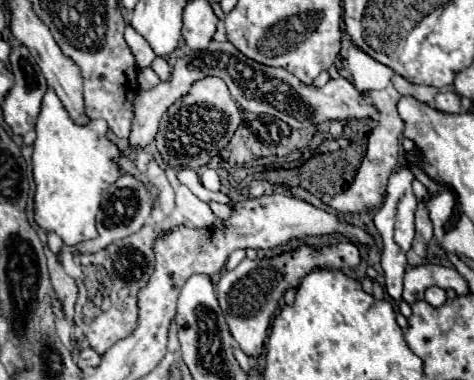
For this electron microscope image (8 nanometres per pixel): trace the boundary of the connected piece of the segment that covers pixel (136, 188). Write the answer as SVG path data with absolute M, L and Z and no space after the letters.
M123 174L115 184L109 186L107 196L105 196L105 200L103 200L103 204L99 208L99 214L97 214L99 238L89 240L89 242L79 242L75 246L63 246L63 252L71 252L73 256L75 254L93 254L93 252L99 252L99 250L107 248L109 244L135 234L147 222L147 218L151 216L151 210L153 210L153 196L147 190L147 186L139 178L135 178L131 174Z

